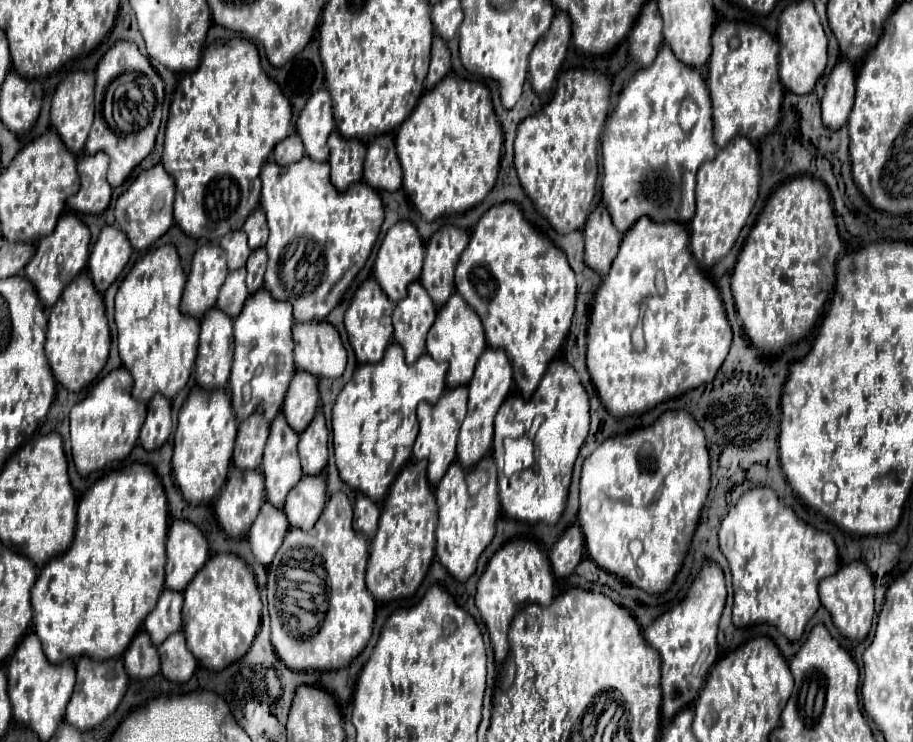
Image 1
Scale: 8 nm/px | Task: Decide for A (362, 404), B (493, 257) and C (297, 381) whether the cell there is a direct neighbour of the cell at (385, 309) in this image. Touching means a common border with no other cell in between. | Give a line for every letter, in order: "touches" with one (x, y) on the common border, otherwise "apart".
A: touches (381, 357)
B: apart
C: apart

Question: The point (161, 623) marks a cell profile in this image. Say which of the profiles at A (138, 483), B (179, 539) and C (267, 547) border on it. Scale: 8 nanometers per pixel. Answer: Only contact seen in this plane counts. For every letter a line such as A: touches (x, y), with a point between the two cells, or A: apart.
A: touches (152, 608)
B: touches (173, 589)
C: apart

